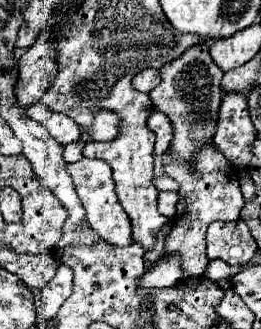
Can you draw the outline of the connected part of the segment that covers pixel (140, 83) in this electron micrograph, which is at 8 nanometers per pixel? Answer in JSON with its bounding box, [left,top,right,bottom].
[132,69,160,93]

